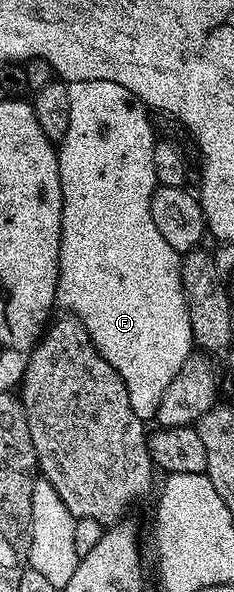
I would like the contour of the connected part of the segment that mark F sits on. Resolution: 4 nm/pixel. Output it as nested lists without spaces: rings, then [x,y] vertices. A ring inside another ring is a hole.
[[[107,77],[94,79],[80,79],[67,85],[69,91],[69,131],[63,136],[58,146],[59,174],[61,175],[61,195],[63,196],[63,214],[61,215],[61,247],[59,248],[59,278],[57,279],[57,291],[55,300],[60,310],[66,311],[70,316],[77,318],[89,331],[92,343],[97,351],[111,366],[121,375],[129,393],[129,403],[137,417],[144,421],[154,418],[157,407],[160,405],[161,395],[165,395],[165,387],[181,371],[181,363],[185,363],[187,357],[192,356],[193,342],[191,339],[191,320],[187,310],[187,300],[183,294],[183,280],[181,279],[180,254],[176,253],[169,243],[165,243],[161,231],[157,231],[157,223],[153,223],[151,214],[151,197],[155,194],[157,182],[155,168],[153,167],[153,147],[157,140],[155,129],[151,126],[152,114],[148,106],[136,99],[133,91],[129,91],[126,85],[113,83]]]

